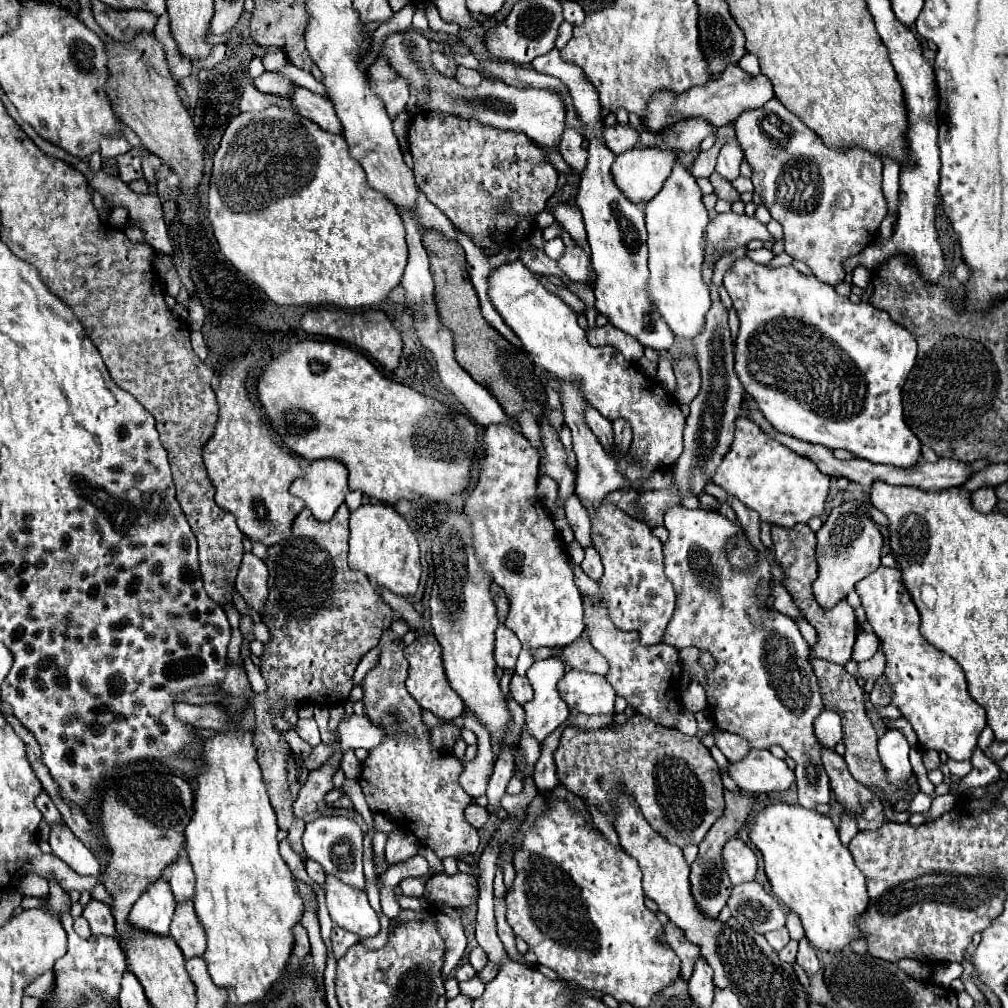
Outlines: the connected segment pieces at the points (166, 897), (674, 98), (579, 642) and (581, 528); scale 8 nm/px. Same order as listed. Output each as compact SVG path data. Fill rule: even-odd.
M158 879L148 885L142 897L134 903L128 923L132 929L154 933L154 935L168 935L168 927L176 909L174 895L170 885L164 879Z
M734 65L734 67L726 67L726 71L722 71L718 79L712 79L710 83L700 87L694 87L682 95L672 95L670 91L658 91L648 103L648 117L642 121L642 125L650 131L660 131L662 127L666 127L666 121L670 119L670 115L680 113L684 117L702 117L714 127L724 127L724 125L732 125L742 111L758 109L770 99L772 99L772 85L766 75L754 77L742 71L738 65Z
M578 637L574 643L566 645L560 649L560 659L570 667L578 671L588 671L588 673L598 673L606 675L608 673L608 663L598 651L594 651L590 641L584 641Z
M572 495L566 501L566 517L574 529L574 537L576 541L582 545L582 549L592 545L592 531L590 531L590 517L586 513L586 509L580 505L580 499L576 495Z

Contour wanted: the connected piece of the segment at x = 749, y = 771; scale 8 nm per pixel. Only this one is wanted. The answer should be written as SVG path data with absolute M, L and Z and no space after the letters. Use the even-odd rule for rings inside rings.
M754 749L742 761L730 763L728 773L740 789L752 793L786 791L794 783L794 771L766 749Z

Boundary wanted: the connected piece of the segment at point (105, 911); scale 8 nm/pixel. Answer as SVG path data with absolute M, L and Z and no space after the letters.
M92 899L84 913L86 921L90 923L92 935L106 935L106 937L116 937L116 921L112 917L112 909L106 903L100 903L96 899Z

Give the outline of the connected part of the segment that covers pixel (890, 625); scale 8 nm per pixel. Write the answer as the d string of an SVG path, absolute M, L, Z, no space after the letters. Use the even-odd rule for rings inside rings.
M878 567L856 585L866 609L868 623L882 641L886 653L886 675L894 687L892 703L902 711L918 735L922 751L946 751L950 759L970 759L982 729L986 727L984 709L970 697L962 667L938 651L920 635L920 613L902 583L898 567Z

